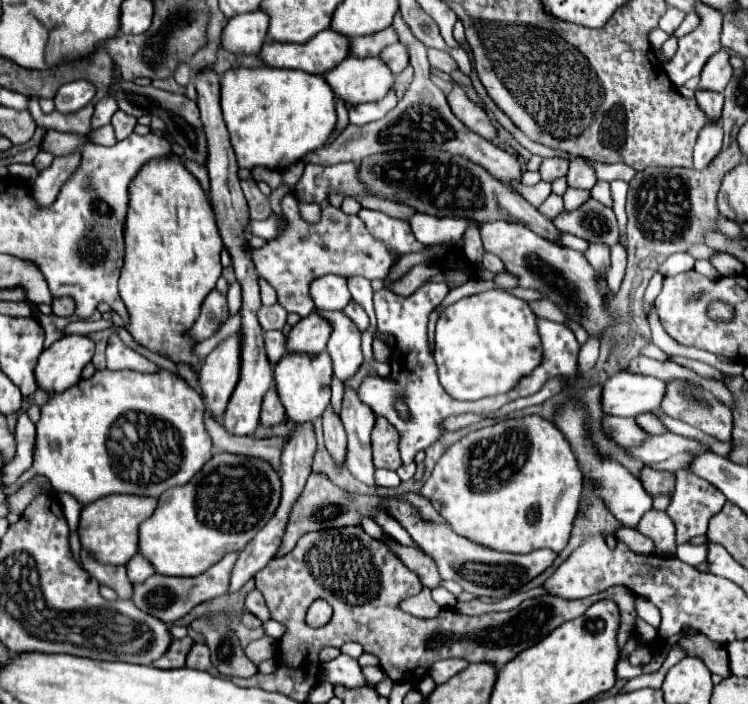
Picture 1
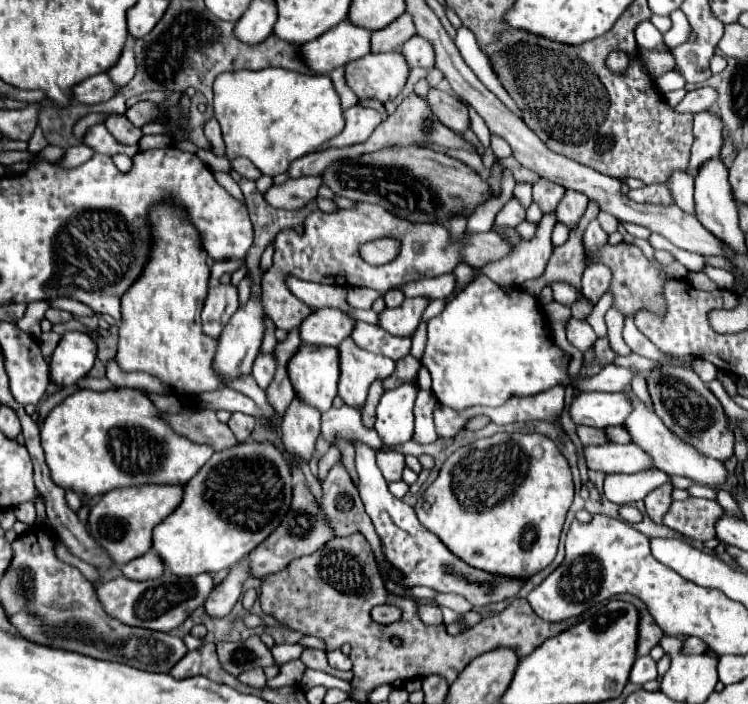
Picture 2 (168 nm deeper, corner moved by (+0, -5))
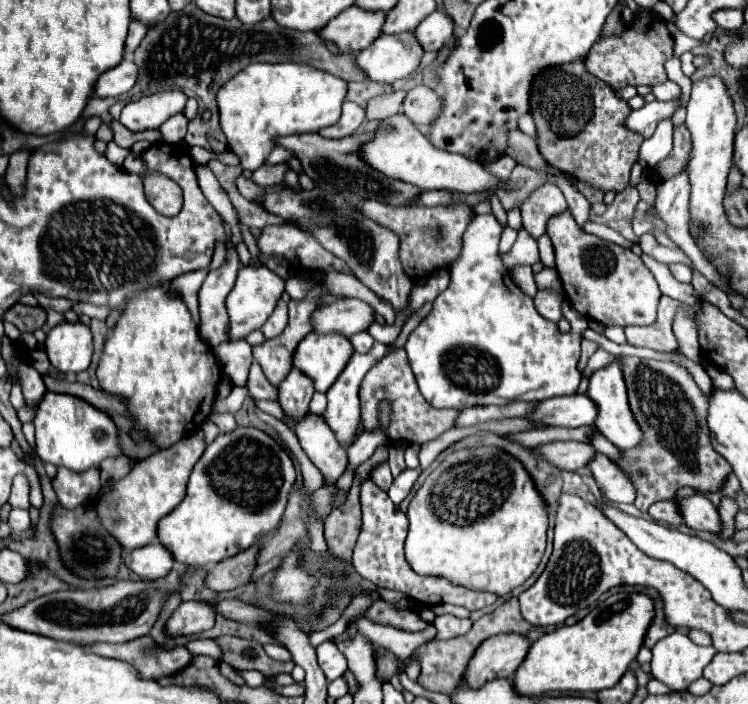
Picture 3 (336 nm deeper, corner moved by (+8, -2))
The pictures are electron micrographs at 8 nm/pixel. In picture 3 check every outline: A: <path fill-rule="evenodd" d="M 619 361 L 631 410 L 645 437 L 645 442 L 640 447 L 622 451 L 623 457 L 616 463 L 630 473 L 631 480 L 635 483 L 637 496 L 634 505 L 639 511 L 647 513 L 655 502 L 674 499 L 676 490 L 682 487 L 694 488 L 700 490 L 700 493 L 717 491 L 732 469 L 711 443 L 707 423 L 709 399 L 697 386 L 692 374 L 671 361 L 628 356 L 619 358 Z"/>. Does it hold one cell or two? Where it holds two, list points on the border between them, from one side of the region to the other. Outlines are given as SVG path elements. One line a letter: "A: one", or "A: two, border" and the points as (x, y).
A: one

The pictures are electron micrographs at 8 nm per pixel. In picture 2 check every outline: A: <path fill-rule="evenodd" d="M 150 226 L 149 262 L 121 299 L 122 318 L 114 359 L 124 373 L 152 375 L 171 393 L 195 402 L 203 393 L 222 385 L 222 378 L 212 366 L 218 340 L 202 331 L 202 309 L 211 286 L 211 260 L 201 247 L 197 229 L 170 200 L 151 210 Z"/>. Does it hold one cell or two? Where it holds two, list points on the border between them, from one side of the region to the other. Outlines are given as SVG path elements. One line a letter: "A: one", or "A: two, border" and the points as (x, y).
A: one

